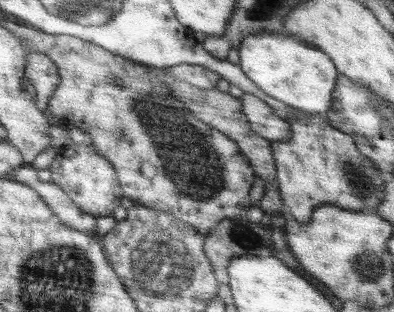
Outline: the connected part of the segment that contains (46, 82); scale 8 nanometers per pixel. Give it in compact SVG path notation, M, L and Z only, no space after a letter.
M34 52L28 55L26 72L39 108L46 109L48 100L60 83L58 66L48 56Z

